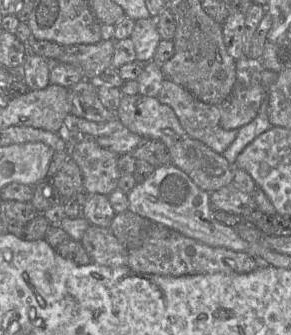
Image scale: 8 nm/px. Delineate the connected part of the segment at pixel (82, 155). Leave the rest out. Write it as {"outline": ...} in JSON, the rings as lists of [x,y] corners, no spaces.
{"outline":[[[84,136],[70,145],[69,158],[73,159],[81,170],[83,186],[90,194],[102,194],[108,196],[117,189],[121,174],[118,169],[117,153],[101,147],[93,136]]]}

